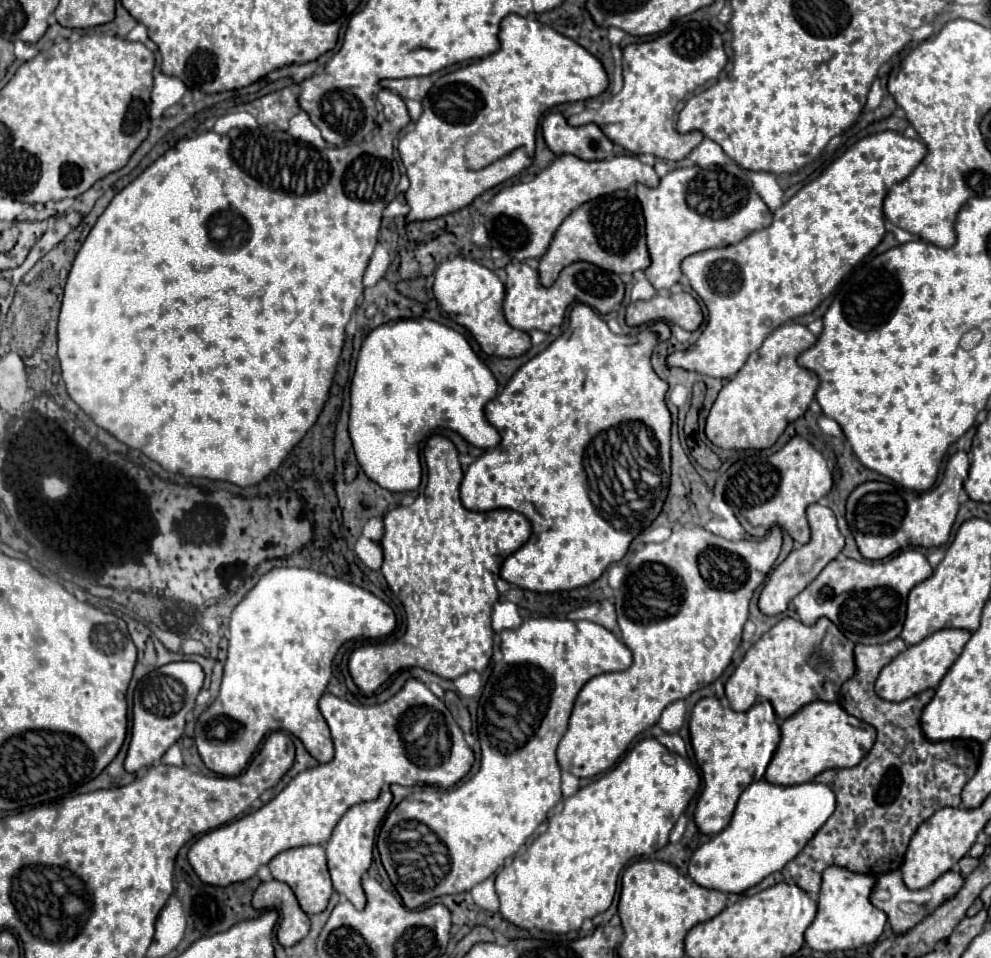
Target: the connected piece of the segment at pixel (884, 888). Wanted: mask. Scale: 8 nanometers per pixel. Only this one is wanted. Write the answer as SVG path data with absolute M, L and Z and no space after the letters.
M894 871L894 873L882 873L876 877L876 883L874 883L874 889L870 893L870 901L874 907L882 909L886 915L888 915L888 923L892 925L894 933L906 933L908 929L912 929L918 921L922 921L924 917L928 917L938 905L942 905L942 901L954 897L954 893L958 893L958 889L962 887L962 881L964 877L956 871L948 871L944 873L942 877L938 877L932 885L928 885L926 889L920 889L920 891L910 891L906 889L906 885L902 883L902 877L900 877L900 871Z

